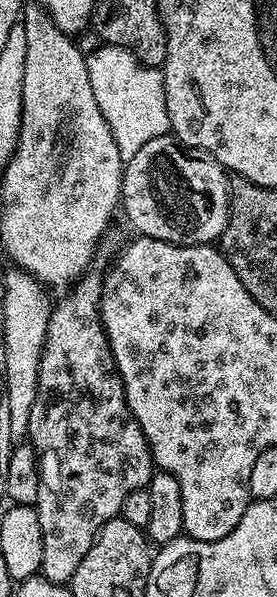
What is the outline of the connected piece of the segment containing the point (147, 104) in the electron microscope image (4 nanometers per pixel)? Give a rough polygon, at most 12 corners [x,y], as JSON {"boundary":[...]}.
{"boundary":[[87,52],[90,87],[127,161],[169,134],[164,72]]}

